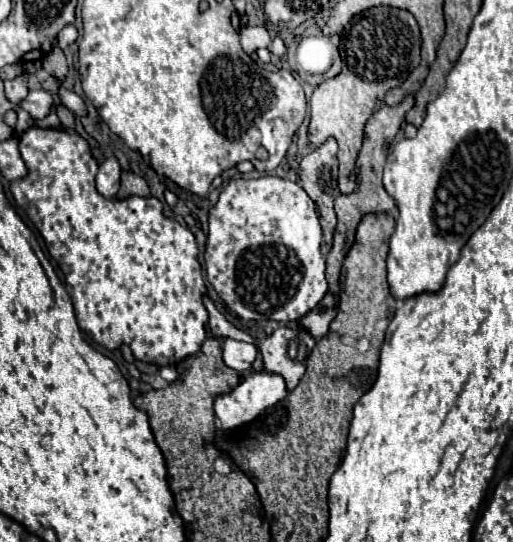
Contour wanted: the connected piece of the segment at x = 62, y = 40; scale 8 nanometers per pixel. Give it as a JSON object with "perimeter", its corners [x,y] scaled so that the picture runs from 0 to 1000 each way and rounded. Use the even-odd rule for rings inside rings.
{"perimeter":[[[127,46],[127,50],[115,57],[115,65],[111,65],[111,83],[115,83],[119,90],[127,90],[127,87],[135,87],[146,72],[150,72],[150,54],[146,54],[146,46]]]}

